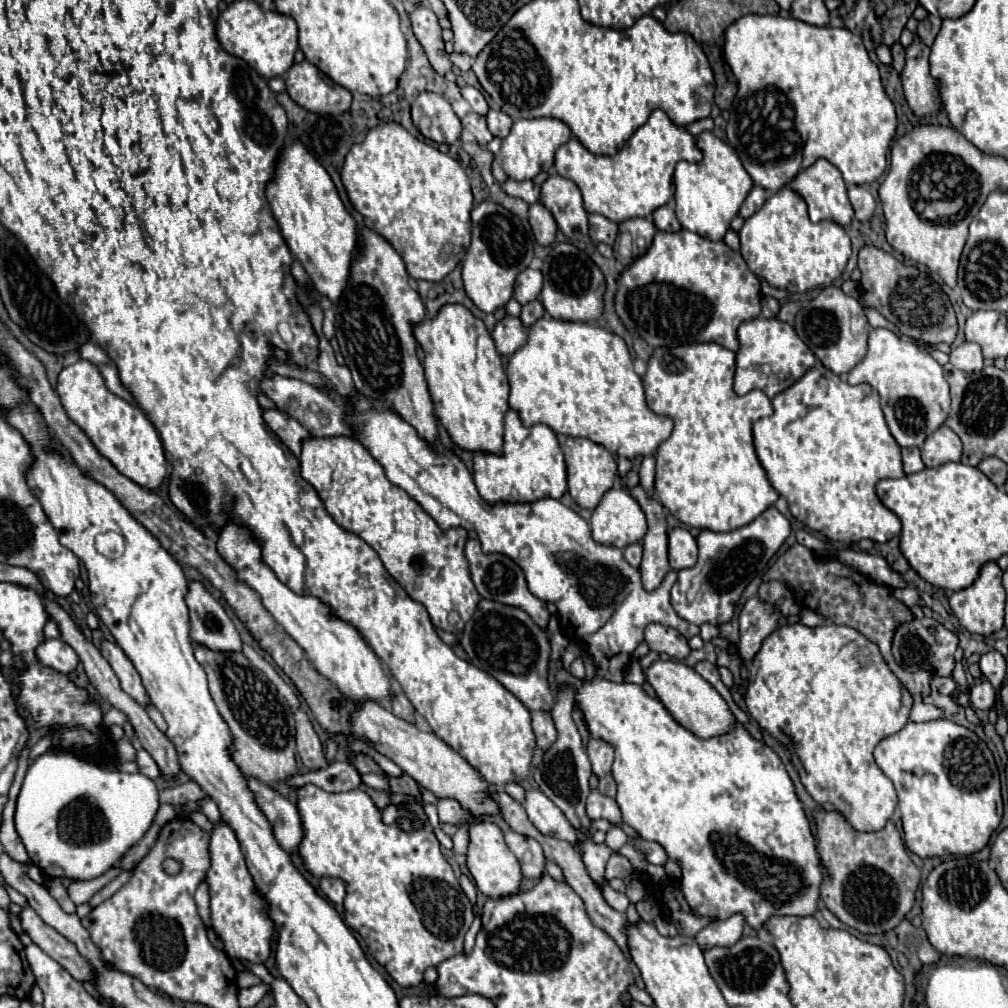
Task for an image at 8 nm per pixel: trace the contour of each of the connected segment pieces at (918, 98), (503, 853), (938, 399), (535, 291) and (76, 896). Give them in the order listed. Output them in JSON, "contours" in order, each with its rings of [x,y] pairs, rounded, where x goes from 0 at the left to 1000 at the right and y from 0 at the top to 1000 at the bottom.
{"contours":[[[[907,39],[899,49],[899,66],[895,70],[899,100],[911,116],[925,114],[933,108],[933,102],[927,96],[929,80],[921,72],[921,55],[923,49],[913,39]]],[[[480,813],[476,816],[466,818],[466,838],[464,838],[462,850],[464,850],[464,862],[466,862],[466,868],[470,870],[472,882],[478,884],[482,890],[498,892],[498,890],[516,886],[520,868],[516,864],[514,852],[502,840],[498,822],[488,813]]],[[[865,326],[859,354],[841,370],[841,380],[865,382],[875,400],[881,426],[893,443],[915,443],[921,428],[927,430],[940,414],[942,390],[935,364],[923,350],[893,338],[883,326]]],[[[520,267],[518,271],[514,271],[512,281],[510,281],[510,297],[514,297],[514,301],[526,301],[530,299],[538,289],[538,271],[530,269],[530,267]]],[[[113,860],[113,862],[105,864],[103,868],[99,868],[99,870],[95,870],[95,872],[71,876],[71,878],[67,880],[67,888],[69,888],[69,892],[71,892],[75,898],[87,896],[87,894],[89,894],[89,890],[91,890],[95,884],[99,884],[105,876],[109,876],[117,866],[119,866],[119,862],[117,862],[117,860]]]]}

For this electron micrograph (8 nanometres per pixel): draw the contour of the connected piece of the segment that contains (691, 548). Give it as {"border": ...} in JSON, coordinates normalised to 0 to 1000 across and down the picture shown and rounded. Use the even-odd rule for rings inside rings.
{"border":[[[673,523],[667,525],[667,529],[663,529],[663,551],[665,551],[665,563],[671,566],[690,561],[692,541],[683,525]]]}

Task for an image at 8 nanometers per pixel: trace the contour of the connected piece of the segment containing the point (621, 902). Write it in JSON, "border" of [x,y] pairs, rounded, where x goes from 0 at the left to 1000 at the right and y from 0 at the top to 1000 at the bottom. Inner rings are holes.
{"border":[[[603,874],[597,876],[597,888],[599,888],[601,896],[603,896],[607,902],[611,902],[611,904],[621,904],[621,900],[625,898],[625,892],[623,892],[619,886],[609,884],[609,882],[603,878]]]}

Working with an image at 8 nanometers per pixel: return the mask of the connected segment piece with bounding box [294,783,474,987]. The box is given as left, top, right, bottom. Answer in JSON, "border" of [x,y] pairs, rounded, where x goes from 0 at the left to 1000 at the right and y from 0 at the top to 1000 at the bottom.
{"border":[[[306,777],[294,783],[292,791],[302,824],[296,848],[304,864],[313,870],[335,870],[343,876],[343,918],[359,928],[367,945],[397,979],[415,979],[423,959],[433,959],[437,953],[460,943],[460,928],[470,912],[468,898],[458,886],[446,856],[440,852],[429,822],[417,822],[407,828],[393,818],[381,818],[379,807],[359,783],[325,787]]]}

